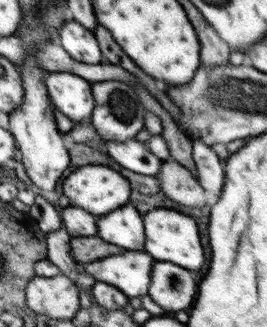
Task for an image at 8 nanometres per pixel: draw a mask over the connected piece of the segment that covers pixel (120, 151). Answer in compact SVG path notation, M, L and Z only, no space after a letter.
M135 140L107 142L107 154L115 162L121 162L121 166L125 166L127 170L133 170L137 174L156 176L163 166L163 161L154 156L144 143Z

